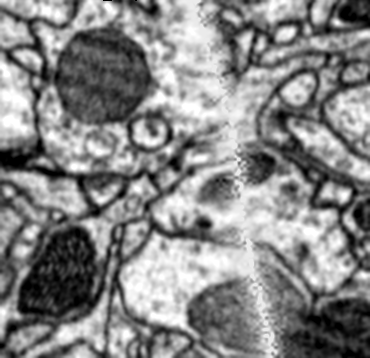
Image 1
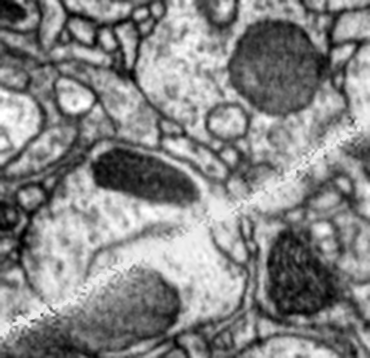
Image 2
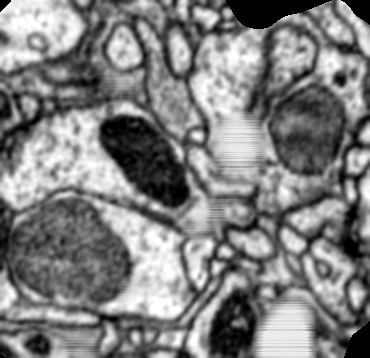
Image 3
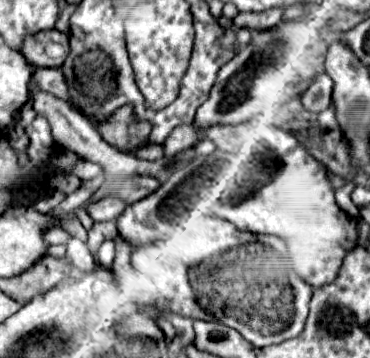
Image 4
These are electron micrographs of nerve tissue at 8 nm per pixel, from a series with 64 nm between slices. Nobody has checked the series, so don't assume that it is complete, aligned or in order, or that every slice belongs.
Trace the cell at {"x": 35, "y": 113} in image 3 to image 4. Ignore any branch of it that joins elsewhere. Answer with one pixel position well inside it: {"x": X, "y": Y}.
{"x": 362, "y": 197}

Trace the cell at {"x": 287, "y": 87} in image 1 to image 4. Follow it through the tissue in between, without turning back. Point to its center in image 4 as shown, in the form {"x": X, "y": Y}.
{"x": 317, "y": 99}

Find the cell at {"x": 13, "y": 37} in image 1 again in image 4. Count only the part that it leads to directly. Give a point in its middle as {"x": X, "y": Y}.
{"x": 34, "y": 48}

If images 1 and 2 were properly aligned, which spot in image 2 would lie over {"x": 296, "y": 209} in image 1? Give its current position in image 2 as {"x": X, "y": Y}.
{"x": 79, "y": 212}

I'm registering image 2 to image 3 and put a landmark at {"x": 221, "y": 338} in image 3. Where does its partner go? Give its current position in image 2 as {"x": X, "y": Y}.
{"x": 288, "y": 298}

